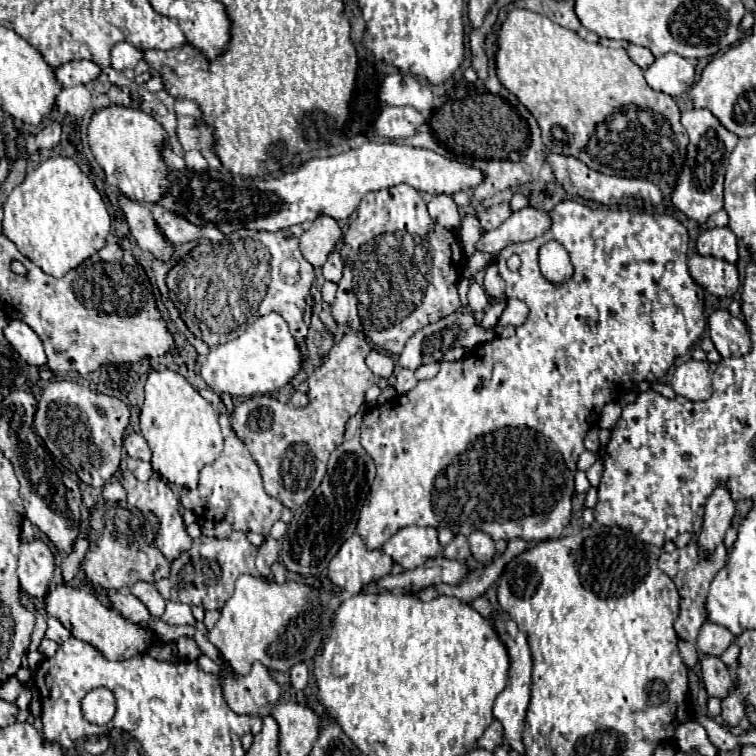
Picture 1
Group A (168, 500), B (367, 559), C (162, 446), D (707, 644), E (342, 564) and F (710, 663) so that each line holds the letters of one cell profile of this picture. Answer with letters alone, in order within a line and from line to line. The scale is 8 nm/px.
A
B E
C
D
F

